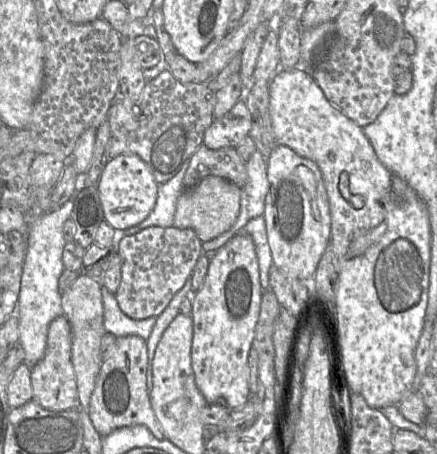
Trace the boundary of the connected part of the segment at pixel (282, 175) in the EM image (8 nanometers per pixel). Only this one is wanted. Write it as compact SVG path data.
M278 144L266 161L270 189L263 217L273 264L287 277L312 280L330 243L331 215L322 173L312 160Z

